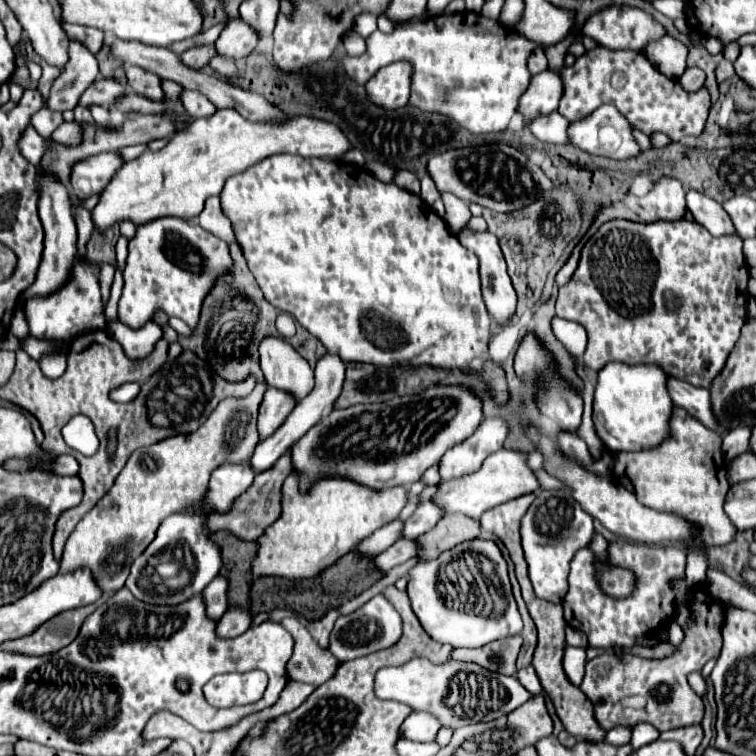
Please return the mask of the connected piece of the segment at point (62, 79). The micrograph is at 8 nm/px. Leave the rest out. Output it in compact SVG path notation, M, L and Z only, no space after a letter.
M72 40L68 48L68 62L50 88L46 108L54 112L74 110L82 92L98 78L98 62L80 42Z

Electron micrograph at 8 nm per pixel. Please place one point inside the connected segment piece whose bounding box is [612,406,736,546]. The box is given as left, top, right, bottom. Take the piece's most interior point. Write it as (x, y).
(687, 472)

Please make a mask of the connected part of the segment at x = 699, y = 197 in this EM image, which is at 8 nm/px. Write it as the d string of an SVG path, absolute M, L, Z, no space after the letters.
M686 190L686 208L692 212L694 220L706 226L706 230L714 236L722 234L732 234L734 226L730 222L730 216L722 208L720 202L696 192L696 190Z

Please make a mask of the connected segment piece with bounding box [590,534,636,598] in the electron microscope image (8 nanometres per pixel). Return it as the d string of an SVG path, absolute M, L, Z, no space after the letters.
M596 534L594 540L590 542L590 550L594 552L596 580L602 588L602 592L612 598L630 596L636 590L636 574L626 568L610 566L610 562L606 560L608 558L608 540L604 536Z

